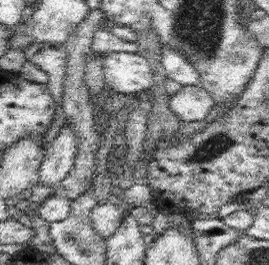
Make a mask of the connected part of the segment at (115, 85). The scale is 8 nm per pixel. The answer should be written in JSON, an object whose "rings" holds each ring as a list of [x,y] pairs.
{"rings":[[[110,52],[102,56],[104,79],[114,92],[129,94],[153,86],[153,73],[143,55]]]}

